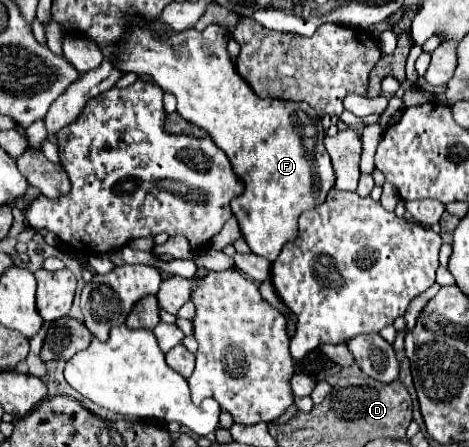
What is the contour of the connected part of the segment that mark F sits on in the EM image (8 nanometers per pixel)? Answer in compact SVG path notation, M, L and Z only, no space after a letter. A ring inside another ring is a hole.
M157 20L151 22L133 22L125 38L115 44L115 64L125 72L149 74L155 84L159 84L165 92L173 92L177 98L177 112L191 124L209 132L215 144L227 152L227 158L233 166L233 172L239 180L243 180L243 194L233 198L231 210L241 226L241 234L247 240L253 254L267 258L269 262L277 260L281 248L287 242L297 238L297 220L305 210L315 208L325 200L329 190L333 188L333 164L323 146L323 126L317 112L303 102L277 100L277 98L257 98L249 84L237 74L233 60L227 54L229 32L219 24L207 26L203 32L195 28L185 32L169 32ZM295 124L315 124L315 152L313 156L305 148L303 130Z

